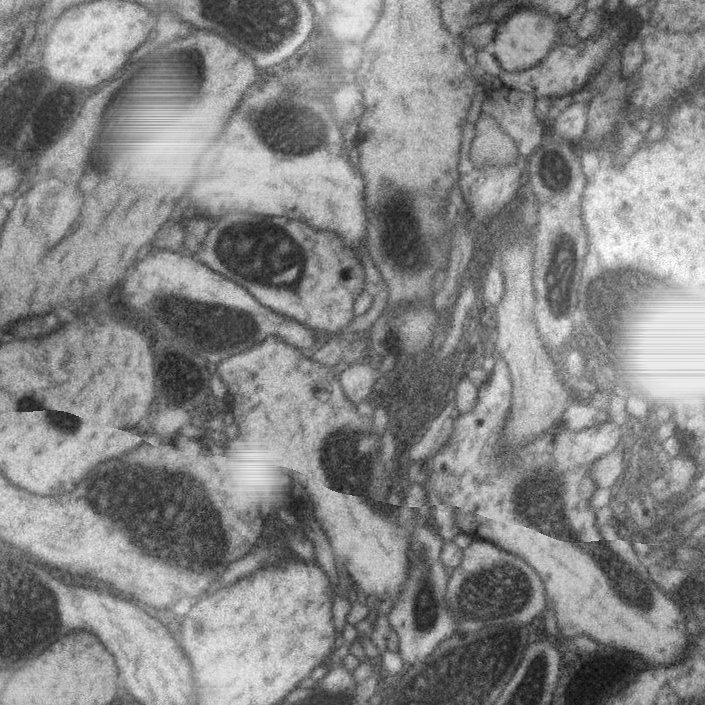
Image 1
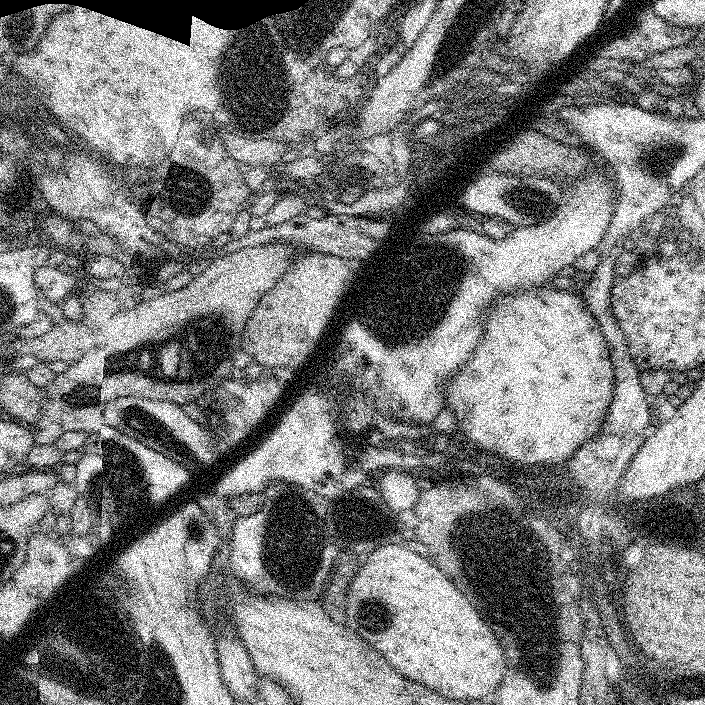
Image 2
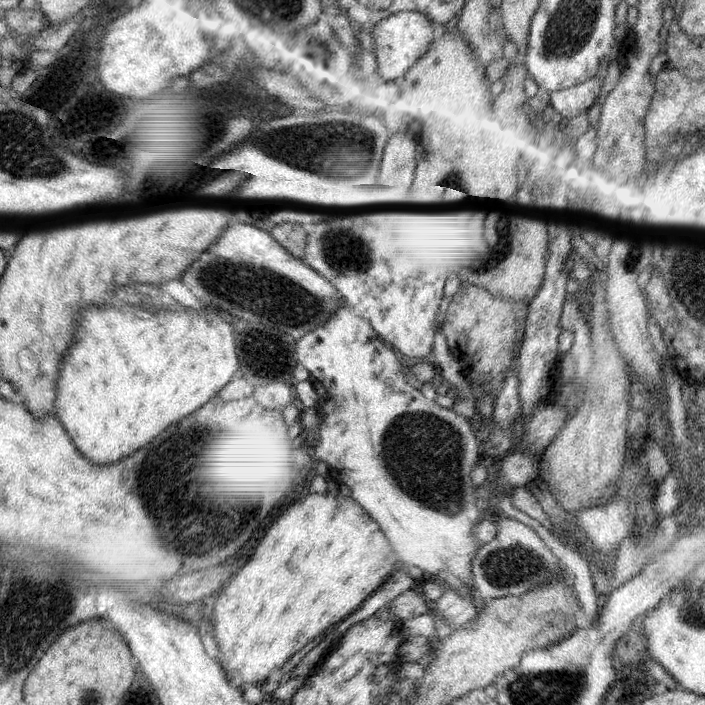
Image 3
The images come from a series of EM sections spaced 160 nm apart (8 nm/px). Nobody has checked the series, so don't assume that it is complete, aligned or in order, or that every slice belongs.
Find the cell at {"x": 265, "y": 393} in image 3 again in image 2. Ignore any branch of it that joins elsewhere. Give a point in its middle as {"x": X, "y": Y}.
{"x": 399, "y": 490}

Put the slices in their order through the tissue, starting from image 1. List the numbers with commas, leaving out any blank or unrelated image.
1, 3, 2

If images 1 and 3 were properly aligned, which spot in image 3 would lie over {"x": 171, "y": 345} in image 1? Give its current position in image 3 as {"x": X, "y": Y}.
{"x": 259, "y": 315}

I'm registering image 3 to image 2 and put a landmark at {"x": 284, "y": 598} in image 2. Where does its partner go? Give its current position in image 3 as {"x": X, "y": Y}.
{"x": 173, "y": 259}

